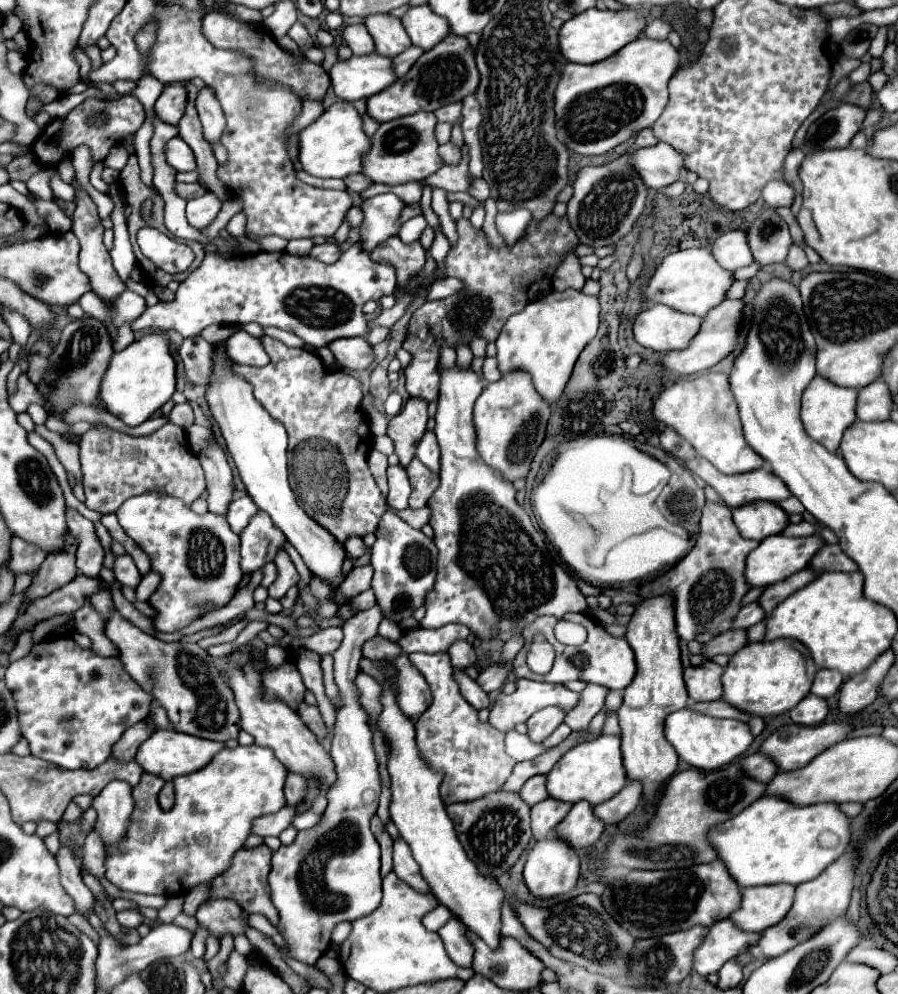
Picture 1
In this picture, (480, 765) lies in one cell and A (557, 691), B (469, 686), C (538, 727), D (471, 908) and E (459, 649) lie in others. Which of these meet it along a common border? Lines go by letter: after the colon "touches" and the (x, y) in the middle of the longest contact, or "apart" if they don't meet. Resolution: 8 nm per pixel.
A: touches (496, 727)
B: touches (460, 692)
C: apart
D: touches (428, 763)
E: touches (450, 659)

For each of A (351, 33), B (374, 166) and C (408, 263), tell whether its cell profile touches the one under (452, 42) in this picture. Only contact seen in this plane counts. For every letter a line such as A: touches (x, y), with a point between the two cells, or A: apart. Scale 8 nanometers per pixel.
A: apart
B: touches (406, 115)
C: apart

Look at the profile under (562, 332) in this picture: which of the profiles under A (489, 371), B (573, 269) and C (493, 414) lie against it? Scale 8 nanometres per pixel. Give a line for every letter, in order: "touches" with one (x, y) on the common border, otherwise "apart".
A: touches (497, 365)
B: touches (567, 288)
C: touches (532, 382)

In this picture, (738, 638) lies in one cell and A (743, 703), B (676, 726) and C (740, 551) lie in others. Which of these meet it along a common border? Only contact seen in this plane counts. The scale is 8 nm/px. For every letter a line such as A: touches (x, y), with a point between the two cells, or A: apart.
A: touches (738, 649)
B: apart
C: touches (717, 636)

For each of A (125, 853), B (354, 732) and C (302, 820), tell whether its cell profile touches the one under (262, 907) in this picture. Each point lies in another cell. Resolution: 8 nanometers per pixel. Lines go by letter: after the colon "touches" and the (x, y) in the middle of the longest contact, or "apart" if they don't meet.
A: touches (228, 867)
B: touches (269, 891)
C: apart

